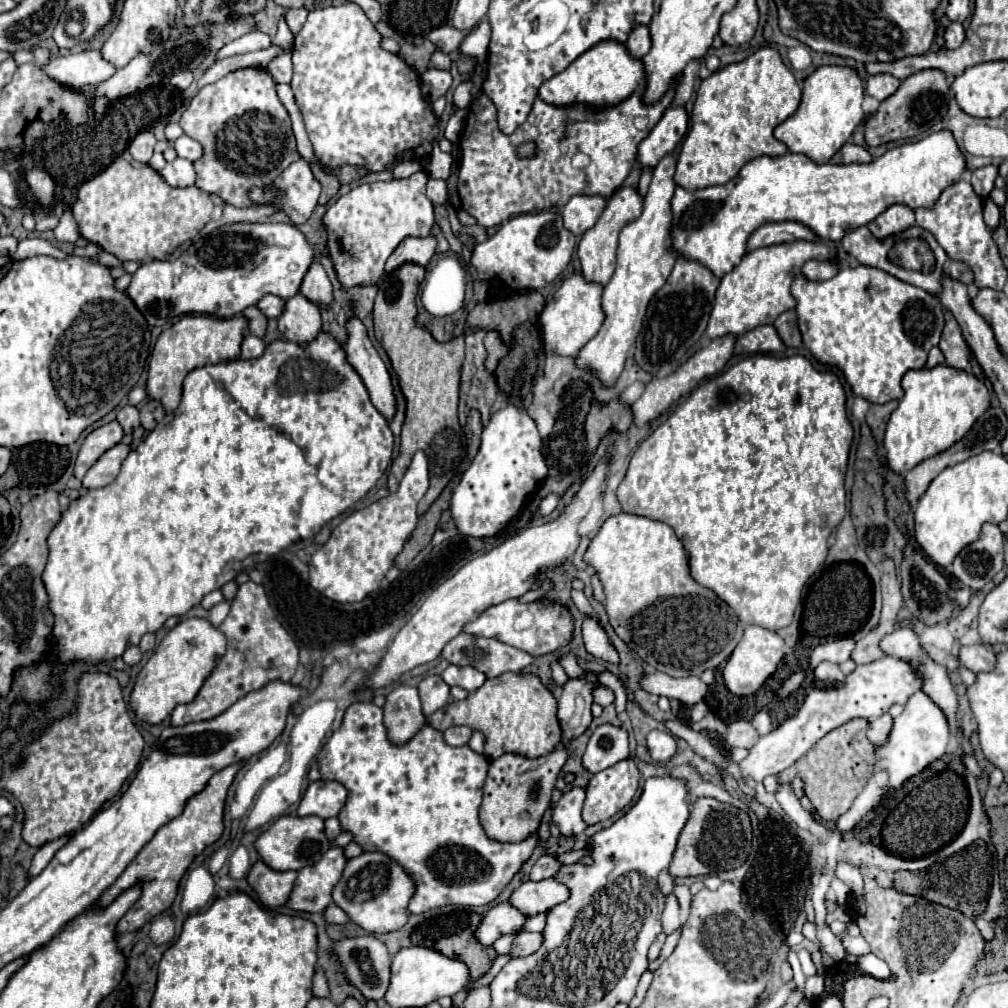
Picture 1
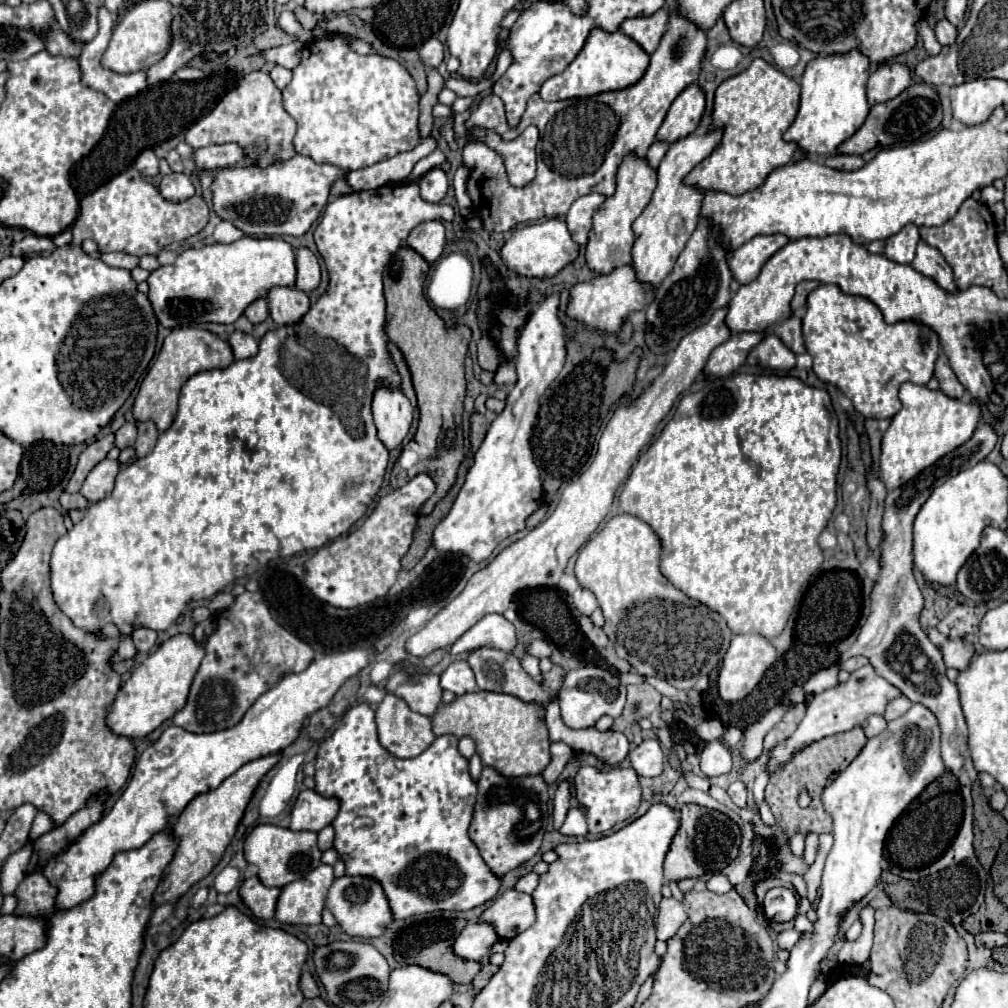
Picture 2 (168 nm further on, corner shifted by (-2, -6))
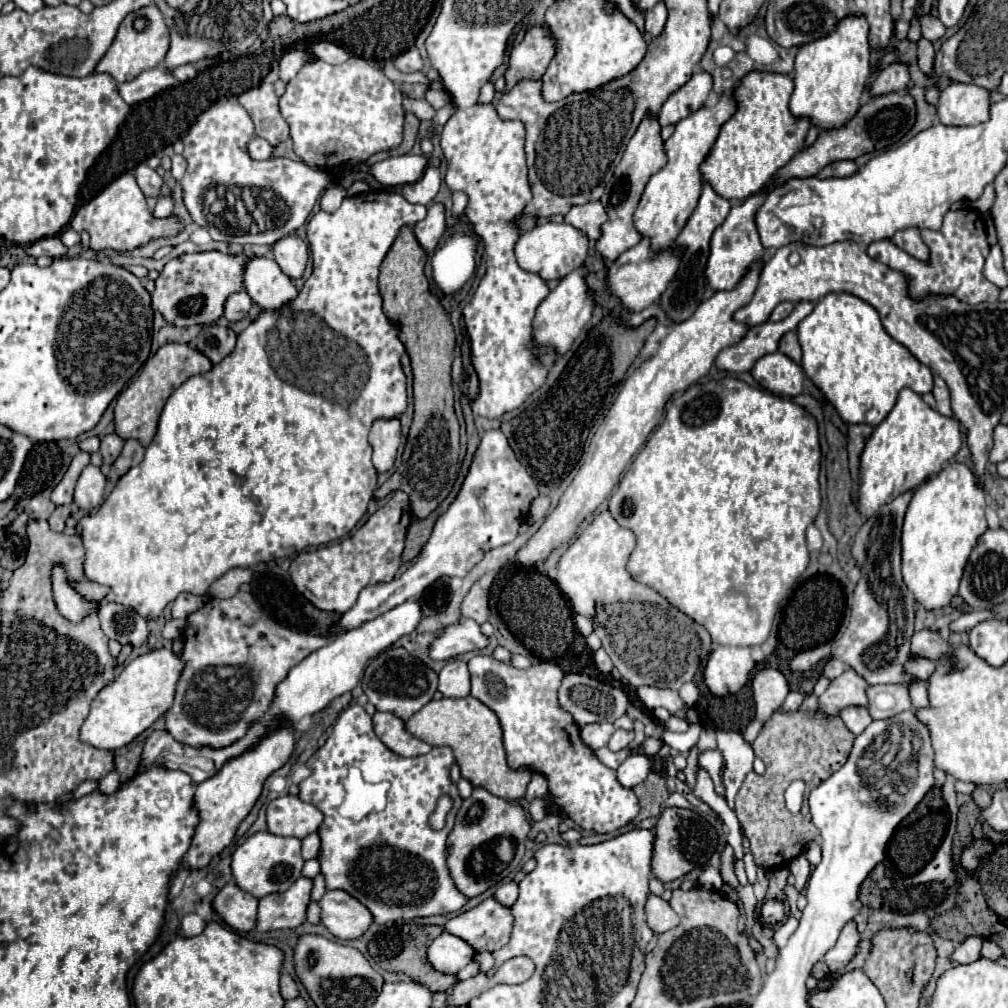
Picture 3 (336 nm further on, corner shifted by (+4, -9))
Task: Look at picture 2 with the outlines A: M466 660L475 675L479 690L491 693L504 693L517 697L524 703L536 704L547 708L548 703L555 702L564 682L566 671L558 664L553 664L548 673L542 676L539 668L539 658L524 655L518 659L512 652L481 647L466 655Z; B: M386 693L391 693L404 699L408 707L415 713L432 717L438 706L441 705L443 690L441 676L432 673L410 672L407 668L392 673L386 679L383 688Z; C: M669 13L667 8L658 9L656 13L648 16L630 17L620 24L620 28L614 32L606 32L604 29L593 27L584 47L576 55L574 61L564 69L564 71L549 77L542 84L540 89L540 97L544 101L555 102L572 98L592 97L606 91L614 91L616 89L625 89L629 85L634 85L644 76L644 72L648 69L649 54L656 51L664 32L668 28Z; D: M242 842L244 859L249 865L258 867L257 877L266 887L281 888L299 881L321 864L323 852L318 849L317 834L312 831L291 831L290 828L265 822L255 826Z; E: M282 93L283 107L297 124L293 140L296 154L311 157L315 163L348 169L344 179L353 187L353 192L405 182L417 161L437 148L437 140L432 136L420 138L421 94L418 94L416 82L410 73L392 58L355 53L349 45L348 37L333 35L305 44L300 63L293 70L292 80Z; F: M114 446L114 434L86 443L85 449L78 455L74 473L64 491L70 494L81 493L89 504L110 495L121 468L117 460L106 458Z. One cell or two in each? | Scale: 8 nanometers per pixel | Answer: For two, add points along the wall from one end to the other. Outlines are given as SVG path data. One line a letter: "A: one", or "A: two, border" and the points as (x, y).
A: two, border (520, 660), (519, 664), (538, 681), (543, 676)
B: one
C: two, border (618, 30), (627, 34), (649, 53)
D: one
E: two, border (421, 139), (413, 148), (407, 151), (398, 152), (390, 158), (369, 166), (349, 170)
F: two, border (105, 458), (85, 477), (79, 492)

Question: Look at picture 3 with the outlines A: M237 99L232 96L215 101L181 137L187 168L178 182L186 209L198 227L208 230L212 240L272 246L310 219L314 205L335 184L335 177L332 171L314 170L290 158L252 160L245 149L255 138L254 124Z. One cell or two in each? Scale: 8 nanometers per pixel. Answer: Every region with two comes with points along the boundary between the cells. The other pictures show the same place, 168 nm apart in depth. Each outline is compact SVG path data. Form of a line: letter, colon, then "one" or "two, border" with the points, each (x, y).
A: one

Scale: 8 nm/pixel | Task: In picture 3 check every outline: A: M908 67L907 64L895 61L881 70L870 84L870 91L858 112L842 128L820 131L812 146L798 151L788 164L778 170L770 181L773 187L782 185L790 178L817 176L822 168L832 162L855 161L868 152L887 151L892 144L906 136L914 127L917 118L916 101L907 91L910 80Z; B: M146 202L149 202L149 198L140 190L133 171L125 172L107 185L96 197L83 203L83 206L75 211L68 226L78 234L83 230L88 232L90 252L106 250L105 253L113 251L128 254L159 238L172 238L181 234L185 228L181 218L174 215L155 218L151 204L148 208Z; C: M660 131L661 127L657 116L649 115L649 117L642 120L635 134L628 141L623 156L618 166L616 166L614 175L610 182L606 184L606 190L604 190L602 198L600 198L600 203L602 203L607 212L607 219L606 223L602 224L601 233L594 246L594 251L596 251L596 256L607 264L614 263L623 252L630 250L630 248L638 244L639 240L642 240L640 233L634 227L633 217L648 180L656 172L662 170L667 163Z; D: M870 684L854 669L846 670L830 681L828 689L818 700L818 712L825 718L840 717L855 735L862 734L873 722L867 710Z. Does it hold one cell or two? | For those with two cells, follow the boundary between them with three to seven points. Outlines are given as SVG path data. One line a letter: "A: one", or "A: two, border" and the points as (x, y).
A: two, border (906, 91), (894, 91), (867, 98)
B: one
C: one
D: two, border (866, 708), (862, 706), (845, 707), (838, 714), (839, 716)

